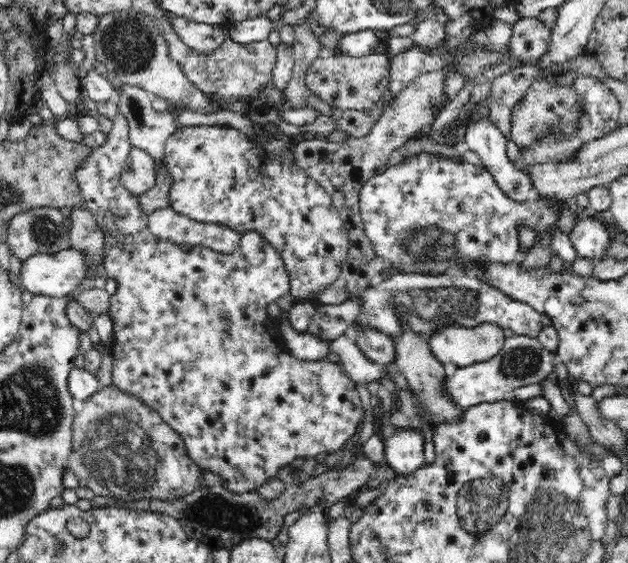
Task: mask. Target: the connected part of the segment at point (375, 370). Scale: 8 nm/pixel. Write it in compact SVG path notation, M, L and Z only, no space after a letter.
M344 334L330 342L330 351L339 355L338 363L355 385L380 383L383 378L391 380L383 366L371 361L358 345L352 343Z

